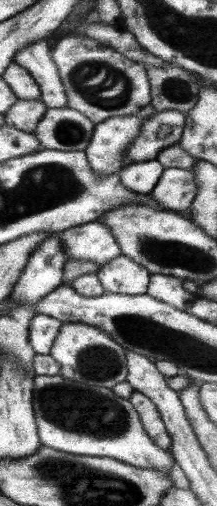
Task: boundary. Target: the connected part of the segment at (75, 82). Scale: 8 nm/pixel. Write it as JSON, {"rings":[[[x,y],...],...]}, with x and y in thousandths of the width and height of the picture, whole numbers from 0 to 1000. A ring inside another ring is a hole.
{"rings":[[[392,69],[300,73],[263,83],[235,113],[272,138],[313,211],[392,227],[429,245],[512,231],[618,227],[696,206],[687,150],[668,130],[429,75]]]}

